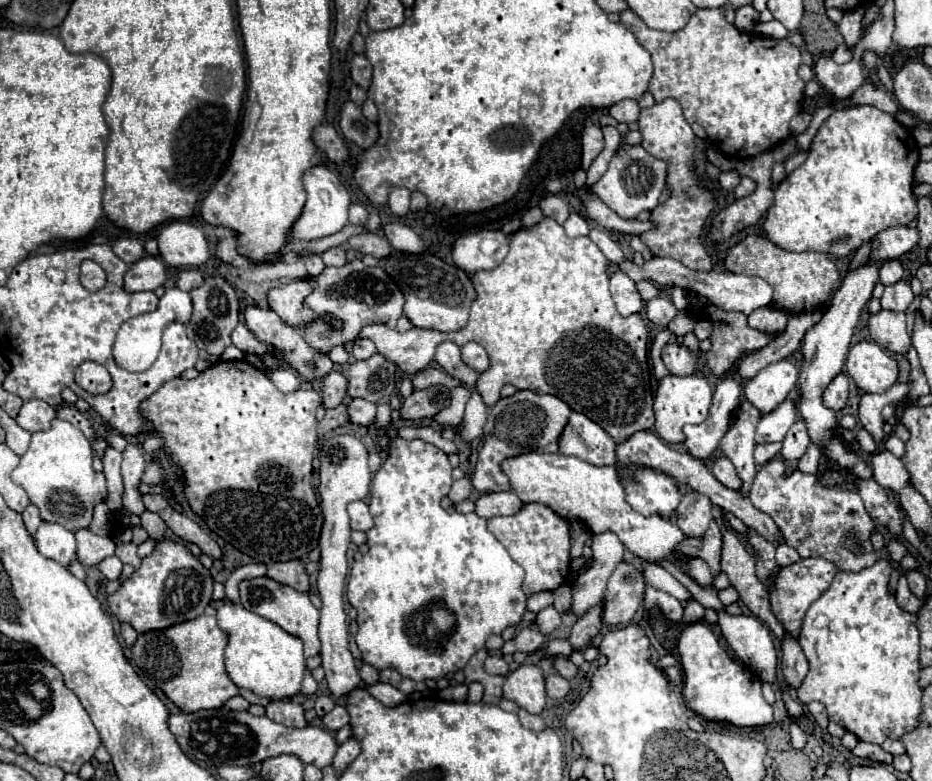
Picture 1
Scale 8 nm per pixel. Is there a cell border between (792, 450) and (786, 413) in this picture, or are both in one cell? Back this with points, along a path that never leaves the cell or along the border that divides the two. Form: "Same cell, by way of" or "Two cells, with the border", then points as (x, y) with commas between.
Two cells, with the border (782, 442), (785, 439), (785, 436), (787, 435), (789, 428), (791, 428), (793, 422), (795, 422), (795, 420), (797, 420), (799, 416)

